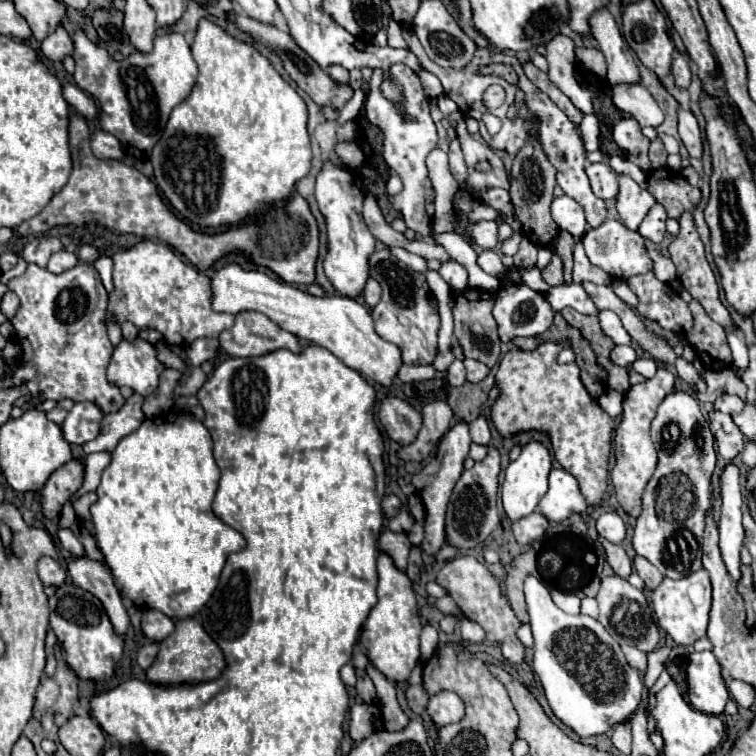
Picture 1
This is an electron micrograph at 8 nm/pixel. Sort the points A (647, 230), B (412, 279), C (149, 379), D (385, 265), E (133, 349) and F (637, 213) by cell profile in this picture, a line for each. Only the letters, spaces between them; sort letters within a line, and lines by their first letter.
A
B D
C E
F

